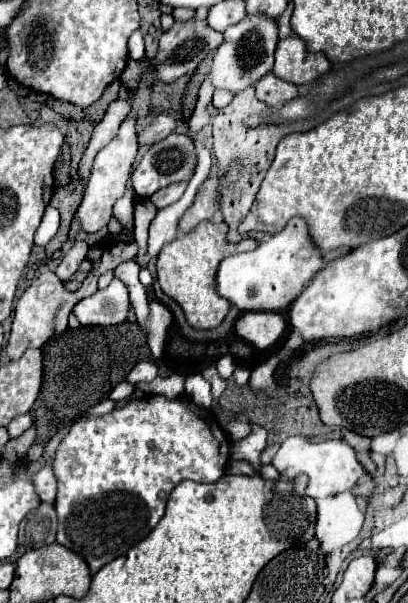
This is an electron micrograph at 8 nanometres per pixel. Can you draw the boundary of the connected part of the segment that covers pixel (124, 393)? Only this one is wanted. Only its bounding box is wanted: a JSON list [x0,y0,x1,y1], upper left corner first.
[109,381,135,403]

